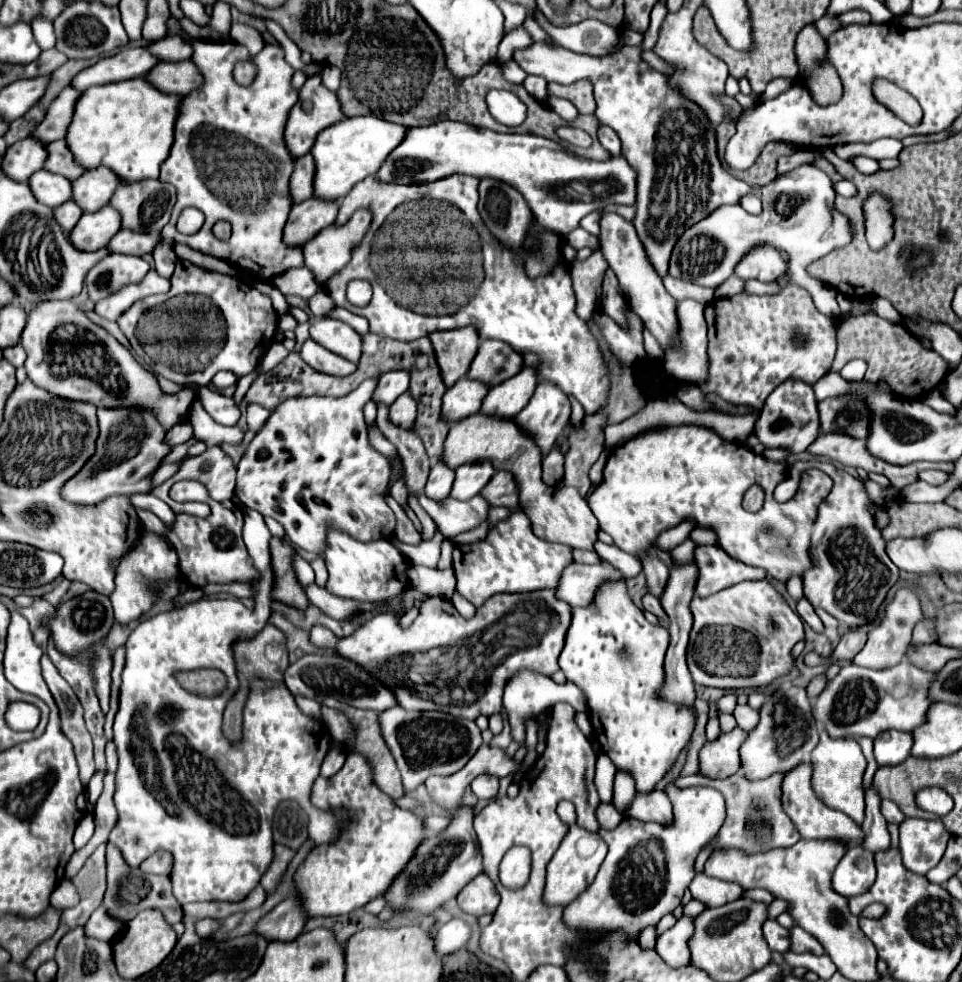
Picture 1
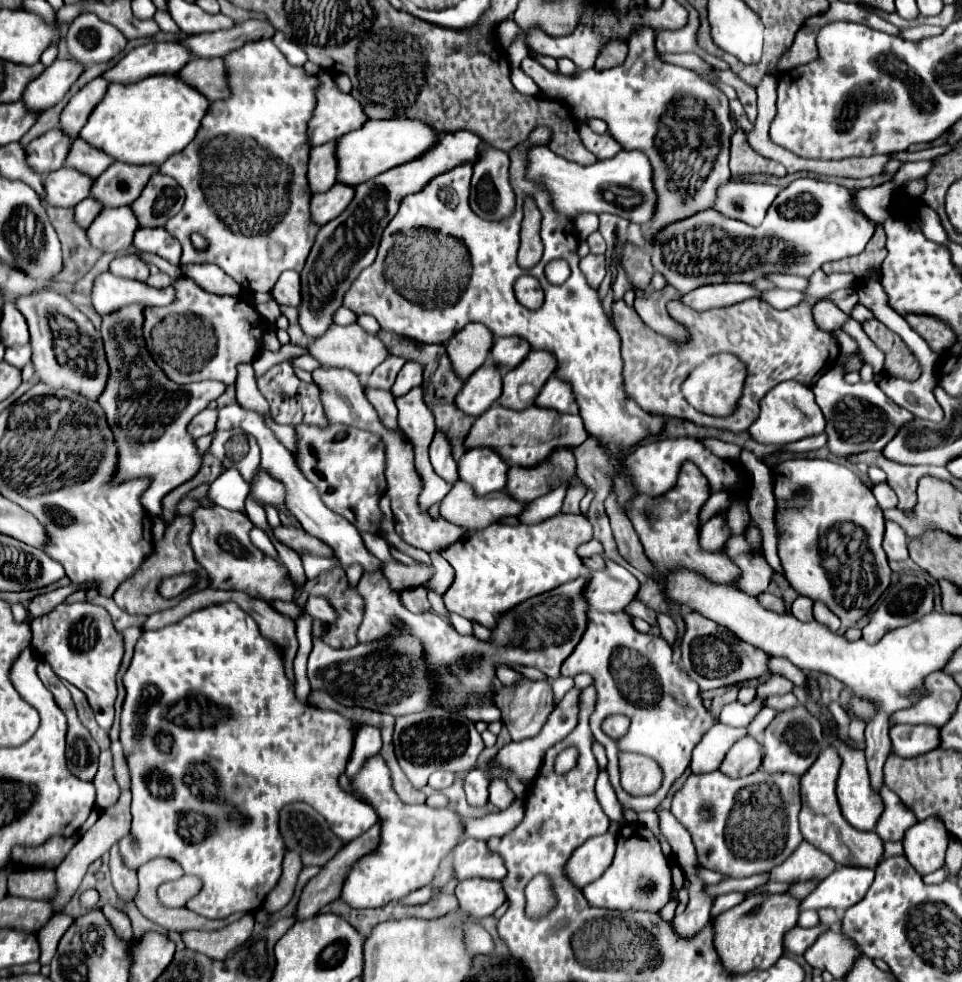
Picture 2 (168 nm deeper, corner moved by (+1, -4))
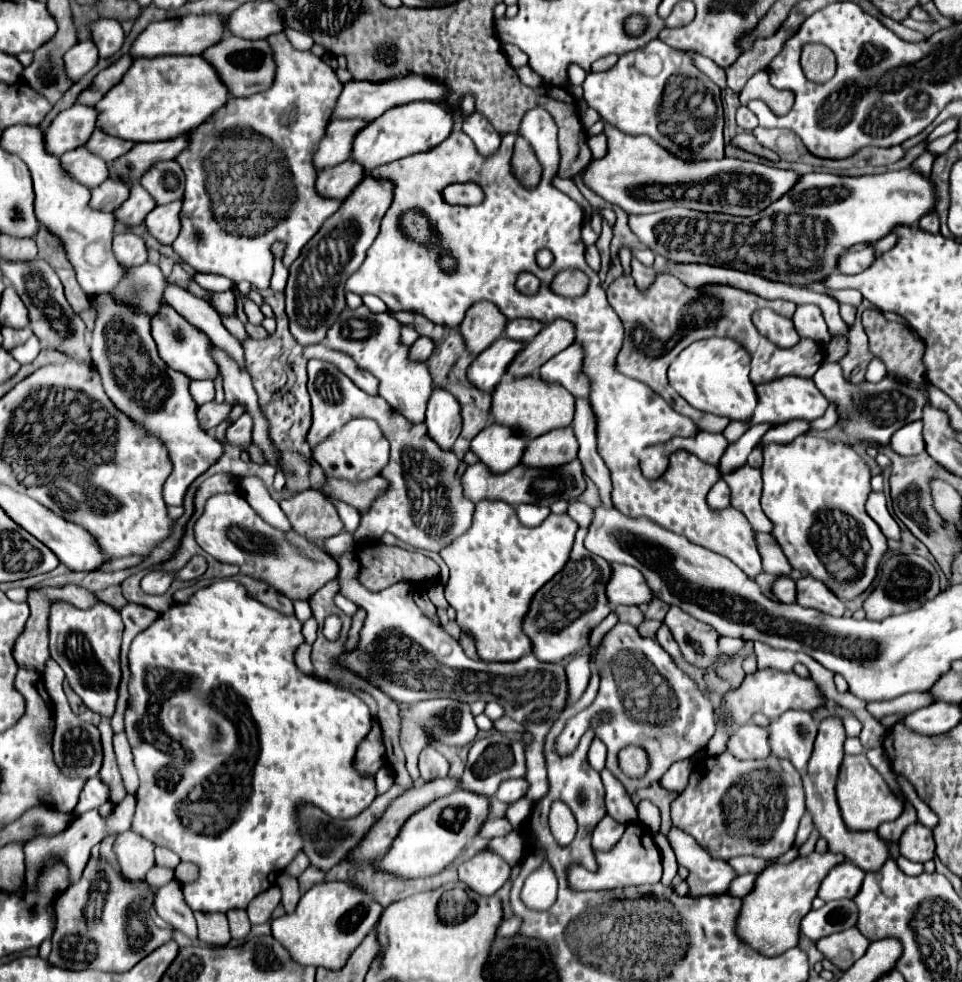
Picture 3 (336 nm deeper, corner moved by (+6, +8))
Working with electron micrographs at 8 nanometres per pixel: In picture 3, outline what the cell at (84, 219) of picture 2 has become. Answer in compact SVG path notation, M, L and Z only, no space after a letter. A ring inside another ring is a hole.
M105 180L103 184L99 184L97 188L91 190L89 206L93 210L111 212L111 210L115 210L115 206L119 206L119 202L123 202L127 198L127 194L129 194L129 186L127 184Z

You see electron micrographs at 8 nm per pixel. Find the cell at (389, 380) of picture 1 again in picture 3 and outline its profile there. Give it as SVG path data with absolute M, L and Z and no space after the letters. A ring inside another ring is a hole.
M419 338L411 348L409 348L409 358L415 362L425 362L433 352L433 342L429 338Z

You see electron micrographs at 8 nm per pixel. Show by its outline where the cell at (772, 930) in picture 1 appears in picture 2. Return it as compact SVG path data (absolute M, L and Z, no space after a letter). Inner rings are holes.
M818 924L814 928L800 928L800 926L796 926L794 930L790 930L784 936L784 946L792 954L804 954L804 950L808 950L808 946L812 946L812 942L816 942L816 938L824 930L830 930L830 928L824 926L824 924Z

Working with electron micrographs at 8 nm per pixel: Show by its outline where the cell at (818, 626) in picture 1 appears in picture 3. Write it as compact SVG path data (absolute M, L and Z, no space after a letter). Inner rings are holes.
M781 576L781 578L773 584L773 594L775 594L775 598L779 598L779 602L783 602L783 604L793 604L795 598L797 598L795 582L793 582L791 578Z

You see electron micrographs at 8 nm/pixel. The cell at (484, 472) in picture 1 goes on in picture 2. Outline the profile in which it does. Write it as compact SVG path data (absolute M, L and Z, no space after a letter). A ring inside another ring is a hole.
M488 446L470 448L458 462L460 480L468 482L478 496L506 488L508 468L504 458Z

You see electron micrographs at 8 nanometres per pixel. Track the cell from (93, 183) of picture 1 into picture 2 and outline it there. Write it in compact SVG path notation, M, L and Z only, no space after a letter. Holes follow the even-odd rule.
M114 162L104 174L100 174L94 182L92 196L104 206L130 206L134 202L144 186L148 184L148 178L158 172L158 166L128 166L126 162Z

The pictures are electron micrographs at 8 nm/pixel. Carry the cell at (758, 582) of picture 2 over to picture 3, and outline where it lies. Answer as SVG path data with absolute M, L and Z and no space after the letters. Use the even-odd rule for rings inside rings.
M763 532L755 534L755 544L761 554L763 572L777 576L791 572L791 566L787 566L787 558L783 558L783 552L779 550L779 544L775 542L775 538L771 538L771 534L763 534Z

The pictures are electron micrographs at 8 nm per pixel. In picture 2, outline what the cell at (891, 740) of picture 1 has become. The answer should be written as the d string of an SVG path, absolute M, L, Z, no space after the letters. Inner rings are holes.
M896 724L890 728L892 750L902 758L914 758L940 746L938 726L928 724Z

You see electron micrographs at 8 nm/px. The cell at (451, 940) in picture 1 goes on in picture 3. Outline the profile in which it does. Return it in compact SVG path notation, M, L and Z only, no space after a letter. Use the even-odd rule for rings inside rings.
M509 918L509 920L505 920L505 922L499 924L499 928L497 928L497 936L501 936L501 938L509 938L509 936L517 934L517 930L519 930L519 918Z

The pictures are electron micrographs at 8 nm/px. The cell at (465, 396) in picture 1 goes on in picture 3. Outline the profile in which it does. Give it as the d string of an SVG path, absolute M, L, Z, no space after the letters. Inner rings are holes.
M505 336L497 338L487 350L483 350L469 366L467 370L467 378L469 382L483 392L493 392L497 382L501 382L503 374L505 374L505 366L509 366L509 362L521 352L525 344L523 342L515 342L509 340Z

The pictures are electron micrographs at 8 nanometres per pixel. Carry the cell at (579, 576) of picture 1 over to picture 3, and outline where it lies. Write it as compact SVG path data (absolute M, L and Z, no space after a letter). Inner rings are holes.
M611 564L611 578L605 590L611 606L643 604L649 602L653 596L643 574L627 564Z

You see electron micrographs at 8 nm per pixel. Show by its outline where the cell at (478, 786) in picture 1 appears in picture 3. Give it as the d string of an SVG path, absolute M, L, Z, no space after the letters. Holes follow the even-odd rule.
M503 780L499 790L497 790L497 798L505 804L511 804L511 802L519 800L525 792L527 792L527 782L523 782L523 780Z

